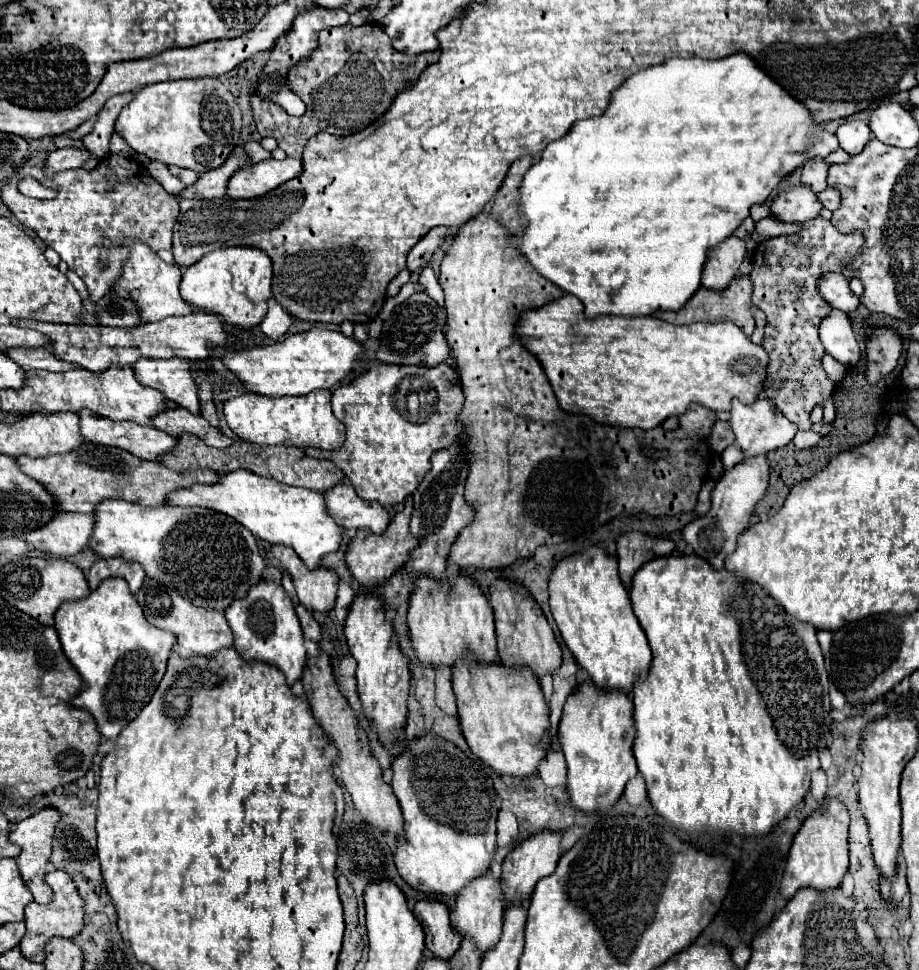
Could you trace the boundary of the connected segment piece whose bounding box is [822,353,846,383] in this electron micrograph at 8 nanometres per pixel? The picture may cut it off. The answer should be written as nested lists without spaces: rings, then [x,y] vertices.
[[[828,353],[822,357],[822,365],[824,365],[824,371],[828,373],[828,377],[830,377],[834,383],[838,383],[838,381],[844,377],[846,367],[844,367],[840,361],[832,359]]]

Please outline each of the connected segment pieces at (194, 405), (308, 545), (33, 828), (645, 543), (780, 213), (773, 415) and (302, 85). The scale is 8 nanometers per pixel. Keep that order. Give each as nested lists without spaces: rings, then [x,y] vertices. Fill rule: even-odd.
[[[140,359],[132,365],[136,379],[152,389],[158,389],[168,401],[188,409],[190,413],[200,413],[198,385],[194,375],[208,371],[192,371],[190,361],[180,359]]]
[[[244,469],[224,473],[212,485],[192,485],[184,489],[180,487],[176,489],[176,493],[170,493],[166,505],[206,507],[230,515],[238,523],[242,523],[254,537],[268,543],[284,543],[292,547],[308,569],[316,569],[326,553],[336,551],[342,543],[344,533],[344,529],[338,527],[332,517],[328,517],[322,493],[308,491],[304,487],[284,485]]]
[[[46,807],[42,811],[38,811],[36,815],[20,821],[18,825],[14,825],[12,833],[10,833],[10,841],[20,845],[22,847],[22,853],[16,857],[16,863],[20,867],[20,873],[24,877],[24,883],[32,889],[32,895],[34,895],[34,901],[36,903],[50,903],[52,901],[52,889],[46,885],[44,877],[46,877],[46,871],[48,871],[48,861],[50,861],[50,855],[52,855],[52,839],[54,839],[54,829],[56,829],[56,823],[60,821],[58,817],[58,809],[54,807]]]
[[[628,531],[622,533],[618,539],[618,563],[620,563],[620,579],[626,587],[630,587],[630,581],[634,573],[650,559],[664,557],[674,551],[674,541],[670,539],[656,539],[648,537],[640,531]]]
[[[804,185],[782,191],[770,205],[770,215],[784,223],[806,223],[818,217],[820,211],[822,205],[818,203],[816,195]]]
[[[758,397],[750,405],[744,405],[738,399],[732,401],[732,419],[730,419],[730,425],[732,425],[734,435],[736,435],[734,443],[742,447],[742,451],[744,451],[746,457],[766,455],[772,449],[784,447],[784,445],[788,445],[794,439],[794,435],[798,431],[798,427],[792,421],[788,421],[780,411],[776,411],[774,405],[772,405],[772,401],[768,401],[766,397]]]
[[[374,23],[324,29],[318,47],[310,57],[300,59],[288,71],[288,87],[306,103],[306,113],[302,117],[290,117],[280,105],[260,99],[254,91],[250,105],[258,133],[262,137],[274,137],[288,157],[300,159],[306,141],[320,131],[330,135],[350,135],[374,123],[388,111],[400,91],[408,89],[428,65],[438,61],[438,55],[440,51],[422,55],[400,53],[392,47],[390,37]]]

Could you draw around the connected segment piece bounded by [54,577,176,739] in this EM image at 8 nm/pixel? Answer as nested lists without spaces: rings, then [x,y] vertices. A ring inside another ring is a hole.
[[[108,577],[84,599],[62,603],[54,619],[62,649],[86,683],[86,689],[80,691],[72,703],[94,715],[102,737],[116,739],[138,715],[142,705],[150,701],[164,677],[166,661],[176,641],[174,635],[146,621],[128,583],[120,577]],[[142,663],[150,663],[152,669],[144,671]]]

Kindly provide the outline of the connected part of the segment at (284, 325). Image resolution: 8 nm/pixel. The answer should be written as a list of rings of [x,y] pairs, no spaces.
[[[270,299],[270,301],[268,301],[268,313],[266,313],[260,329],[262,329],[270,339],[280,339],[280,337],[288,331],[288,327],[292,325],[292,321],[294,321],[294,319],[288,315],[288,311],[286,311],[282,305],[278,305],[274,299]]]

